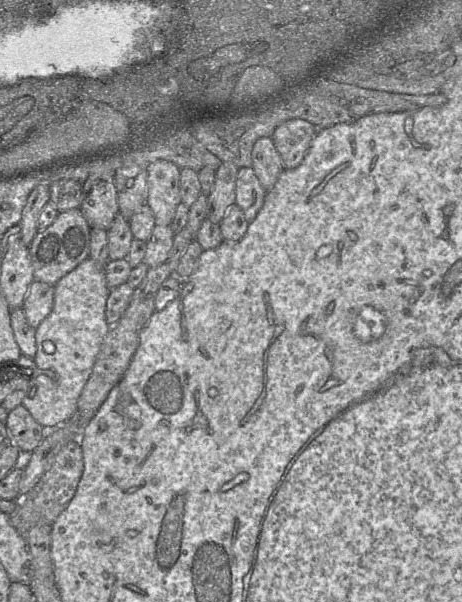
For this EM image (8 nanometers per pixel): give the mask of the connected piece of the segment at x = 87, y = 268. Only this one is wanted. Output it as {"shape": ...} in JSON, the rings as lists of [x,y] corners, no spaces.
{"shape":[[[88,257],[64,275],[55,284],[51,313],[36,328],[36,371],[22,404],[46,430],[53,430],[77,413],[78,399],[110,329],[106,321],[110,290],[104,267]]]}

